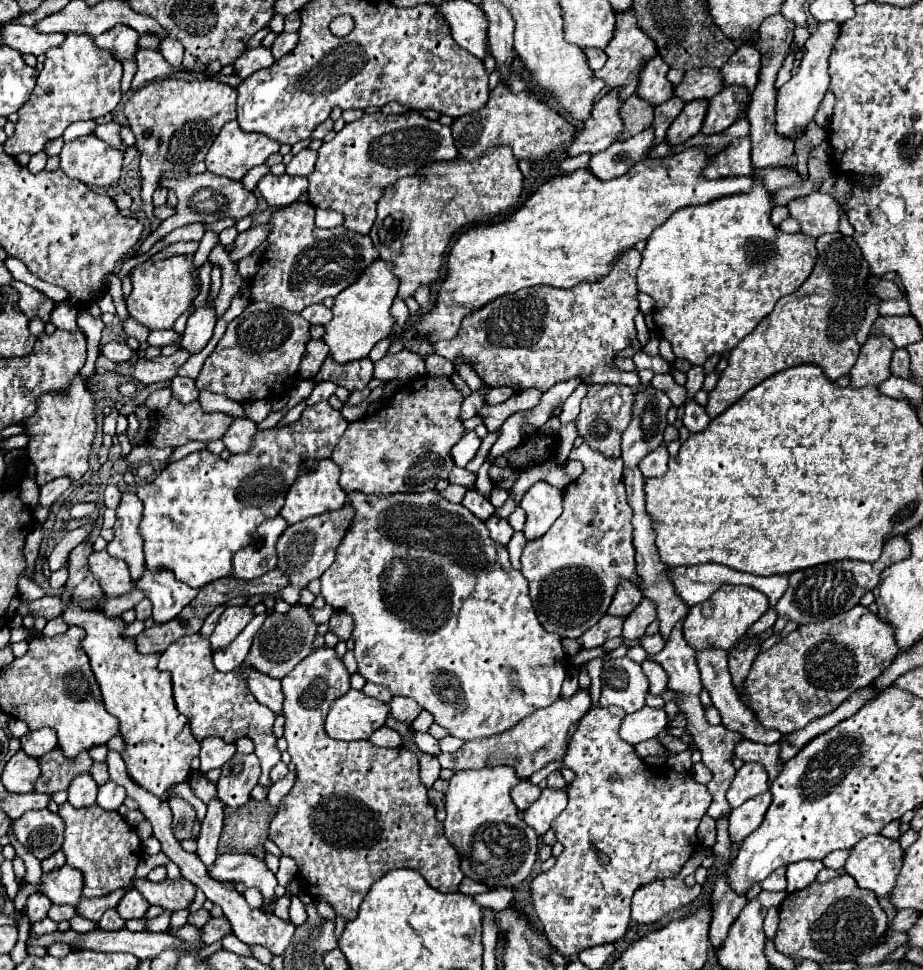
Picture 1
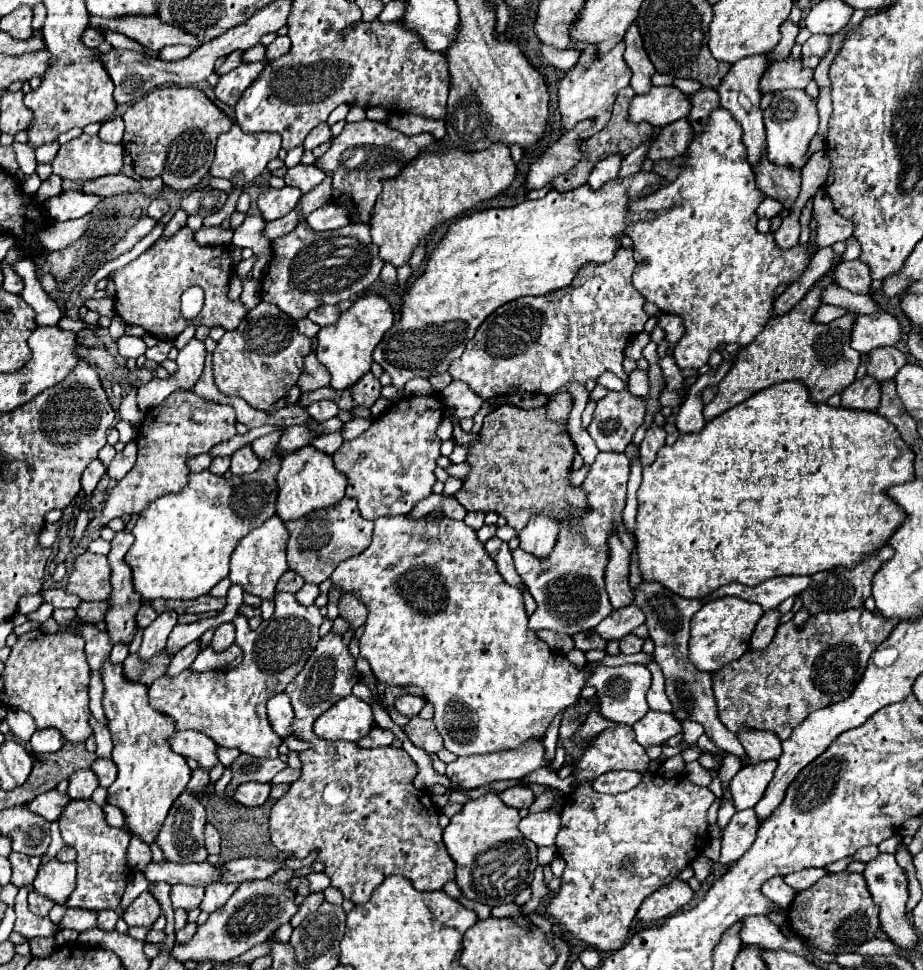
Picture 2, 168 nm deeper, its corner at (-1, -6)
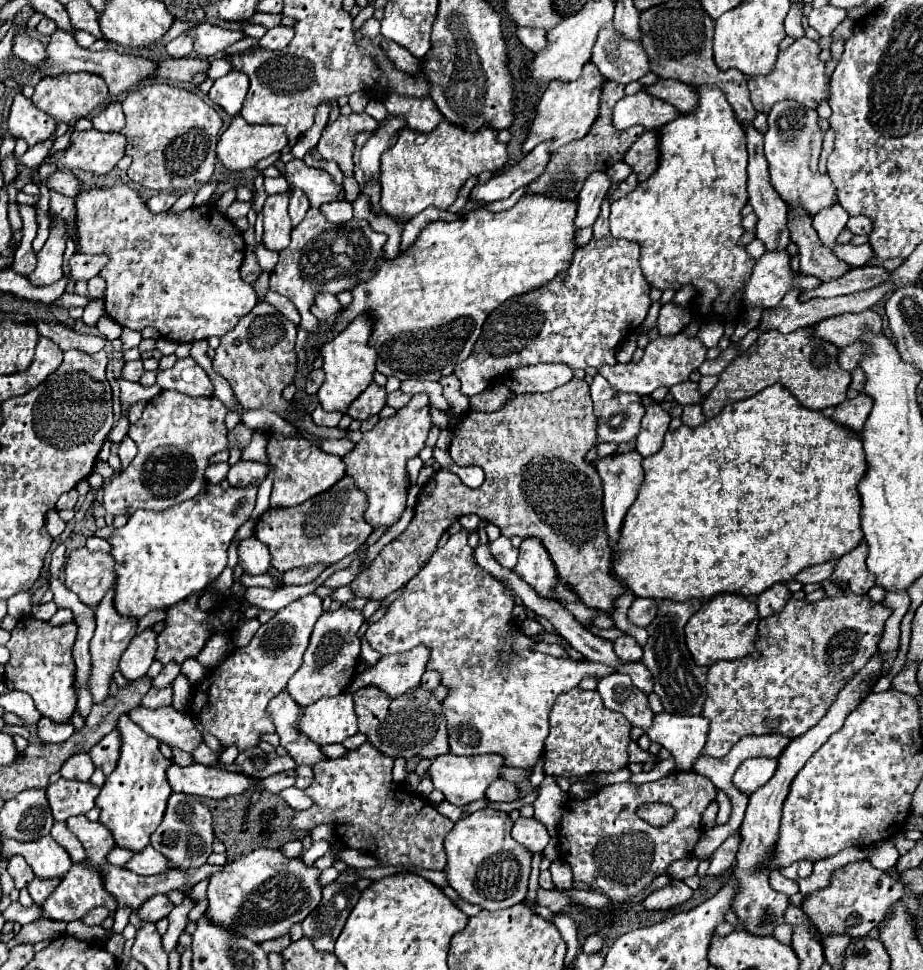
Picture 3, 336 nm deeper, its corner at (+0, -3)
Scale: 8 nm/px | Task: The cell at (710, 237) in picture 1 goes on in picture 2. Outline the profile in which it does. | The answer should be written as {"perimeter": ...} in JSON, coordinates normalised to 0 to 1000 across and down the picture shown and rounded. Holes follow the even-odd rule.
{"perimeter":[[[776,112],[769,119],[763,135],[748,147],[745,160],[745,170],[732,187],[715,193],[698,205],[691,205],[689,211],[683,213],[685,218],[704,215],[713,222],[704,228],[685,230],[676,240],[687,248],[687,296],[698,304],[700,310],[711,312],[715,321],[735,325],[741,331],[743,343],[730,358],[730,370],[735,378],[758,380],[767,374],[771,362],[776,362],[778,356],[800,354],[802,358],[808,358],[828,341],[832,329],[836,327],[841,298],[845,294],[856,296],[862,292],[878,273],[880,263],[875,251],[862,253],[858,257],[845,257],[834,240],[823,240],[819,236],[819,215],[828,207],[828,199],[819,195],[815,170],[810,170],[810,158],[802,141],[802,129],[787,112]]]}

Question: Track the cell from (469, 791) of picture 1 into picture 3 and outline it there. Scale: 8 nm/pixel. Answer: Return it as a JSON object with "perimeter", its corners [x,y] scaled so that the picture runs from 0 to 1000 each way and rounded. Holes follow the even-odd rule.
{"perimeter":[[[525,833],[497,845],[484,860],[484,909],[502,928],[525,938],[543,938],[569,928],[575,878],[554,864],[554,852],[549,837]]]}

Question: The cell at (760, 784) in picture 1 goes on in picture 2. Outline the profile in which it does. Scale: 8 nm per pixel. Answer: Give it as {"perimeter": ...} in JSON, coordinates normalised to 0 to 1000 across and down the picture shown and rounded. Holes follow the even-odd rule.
{"perimeter":[[[826,785],[819,789],[806,789],[791,805],[791,818],[797,834],[817,832],[832,807],[836,805],[836,797],[841,793],[841,785]]]}

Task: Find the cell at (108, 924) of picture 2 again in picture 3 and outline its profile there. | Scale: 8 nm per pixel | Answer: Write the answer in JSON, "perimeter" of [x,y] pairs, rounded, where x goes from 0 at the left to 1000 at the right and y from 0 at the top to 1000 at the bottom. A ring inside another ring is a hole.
{"perimeter":[[[109,934],[109,936],[99,938],[99,942],[92,942],[92,944],[88,946],[88,951],[90,951],[90,953],[94,953],[94,955],[101,955],[101,953],[109,953],[116,944],[118,944],[118,938]]]}

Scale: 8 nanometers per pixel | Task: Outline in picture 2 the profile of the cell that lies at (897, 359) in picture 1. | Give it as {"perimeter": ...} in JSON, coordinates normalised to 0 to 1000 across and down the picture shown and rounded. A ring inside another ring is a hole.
{"perimeter":[[[956,358],[943,362],[940,387],[947,387],[951,393],[969,391],[969,387],[982,376],[982,366],[971,358]]]}

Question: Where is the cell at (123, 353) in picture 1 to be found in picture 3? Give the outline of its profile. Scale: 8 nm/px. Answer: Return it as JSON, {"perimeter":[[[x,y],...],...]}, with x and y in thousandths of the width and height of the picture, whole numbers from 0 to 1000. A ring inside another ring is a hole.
{"perimeter":[[[146,371],[146,373],[135,373],[133,377],[133,390],[140,394],[151,394],[151,390],[155,388],[155,371]]]}

